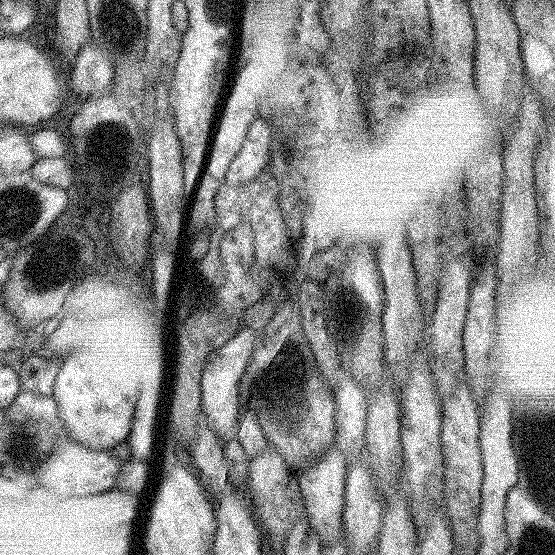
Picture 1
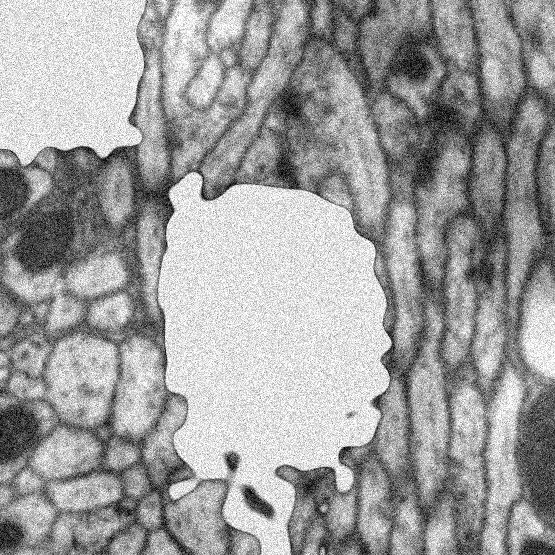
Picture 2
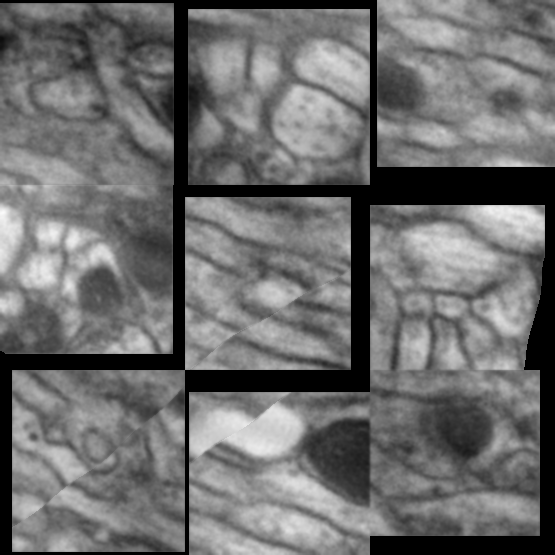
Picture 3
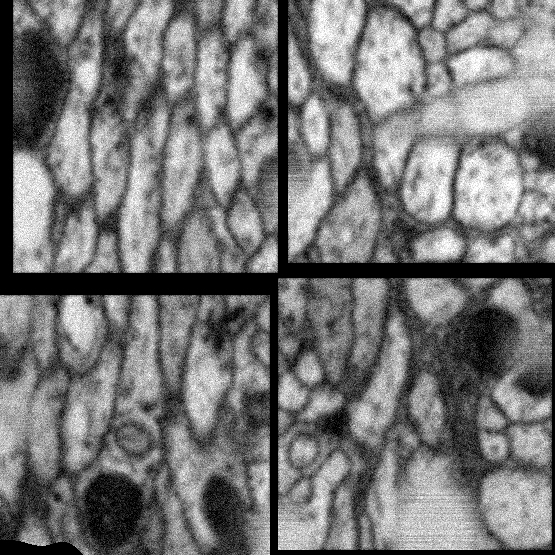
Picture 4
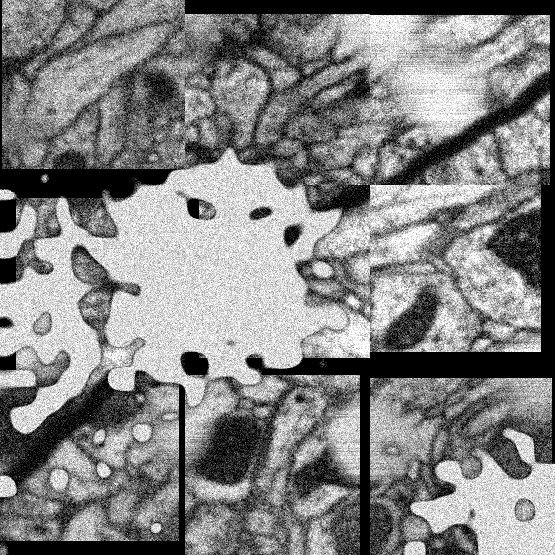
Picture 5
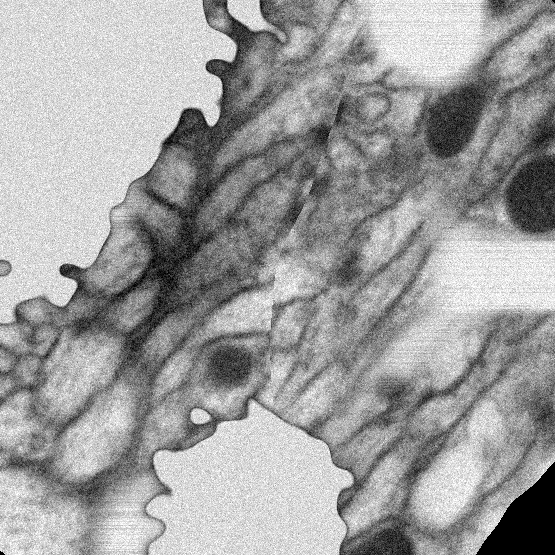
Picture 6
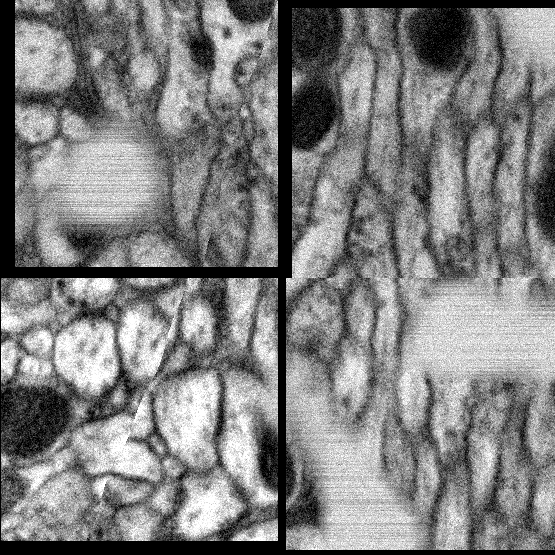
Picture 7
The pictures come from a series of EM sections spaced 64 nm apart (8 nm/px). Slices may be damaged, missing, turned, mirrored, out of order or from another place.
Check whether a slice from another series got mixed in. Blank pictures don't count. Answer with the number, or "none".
5

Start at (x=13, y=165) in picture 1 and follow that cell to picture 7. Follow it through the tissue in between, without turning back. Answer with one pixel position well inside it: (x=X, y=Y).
(x=36, y=121)

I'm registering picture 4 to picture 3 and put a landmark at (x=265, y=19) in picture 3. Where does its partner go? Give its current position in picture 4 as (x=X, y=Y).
(x=403, y=258)

